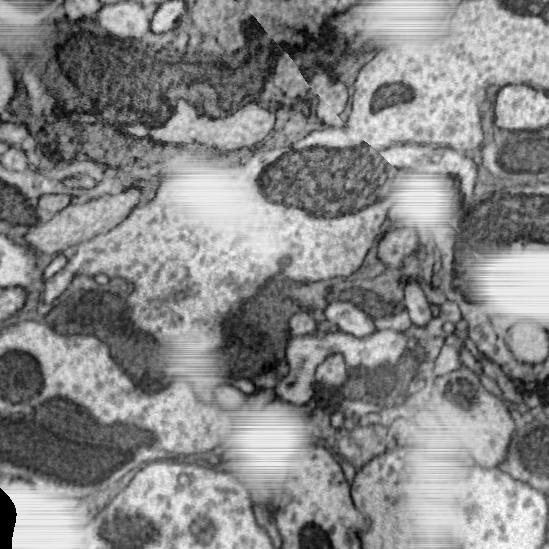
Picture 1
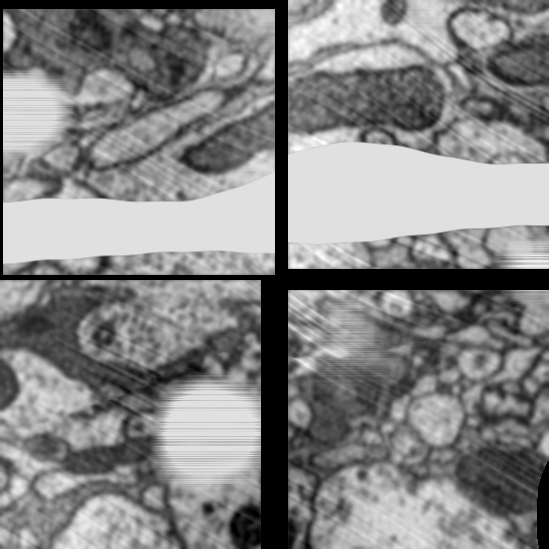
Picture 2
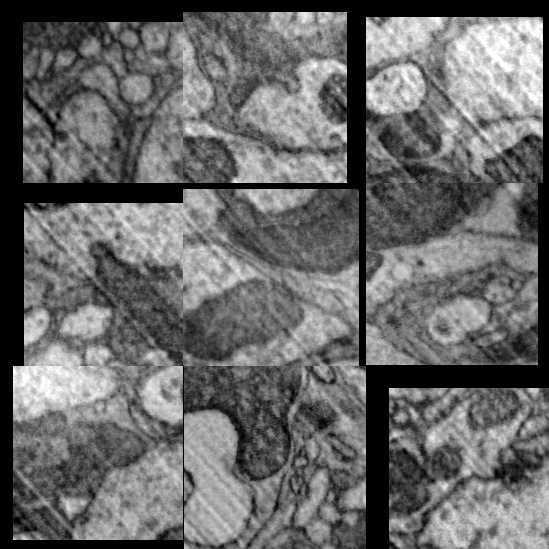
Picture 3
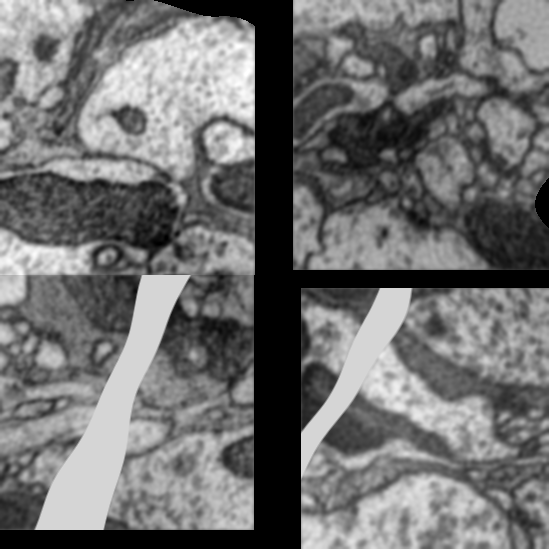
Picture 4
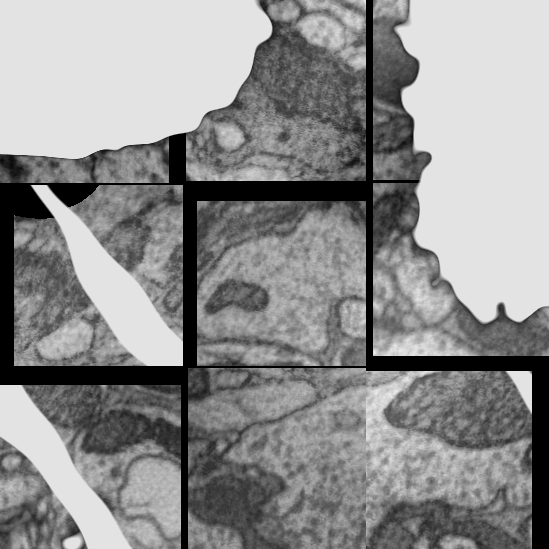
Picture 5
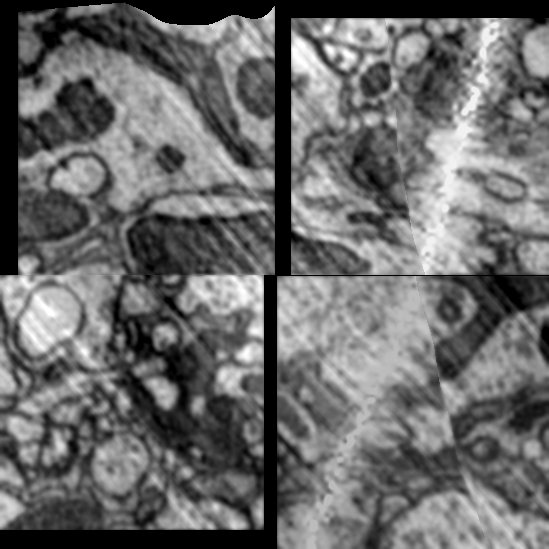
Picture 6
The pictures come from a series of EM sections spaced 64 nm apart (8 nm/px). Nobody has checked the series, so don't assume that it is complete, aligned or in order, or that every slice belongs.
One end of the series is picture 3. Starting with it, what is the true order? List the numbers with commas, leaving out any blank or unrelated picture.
3, 1, 5, 4, 6, 2

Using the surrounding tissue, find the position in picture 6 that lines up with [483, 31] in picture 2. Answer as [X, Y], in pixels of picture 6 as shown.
[79, 177]

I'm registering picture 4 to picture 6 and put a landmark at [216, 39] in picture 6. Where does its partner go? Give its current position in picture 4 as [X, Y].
[94, 0]

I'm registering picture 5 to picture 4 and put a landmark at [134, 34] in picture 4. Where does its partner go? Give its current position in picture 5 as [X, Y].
[262, 216]

